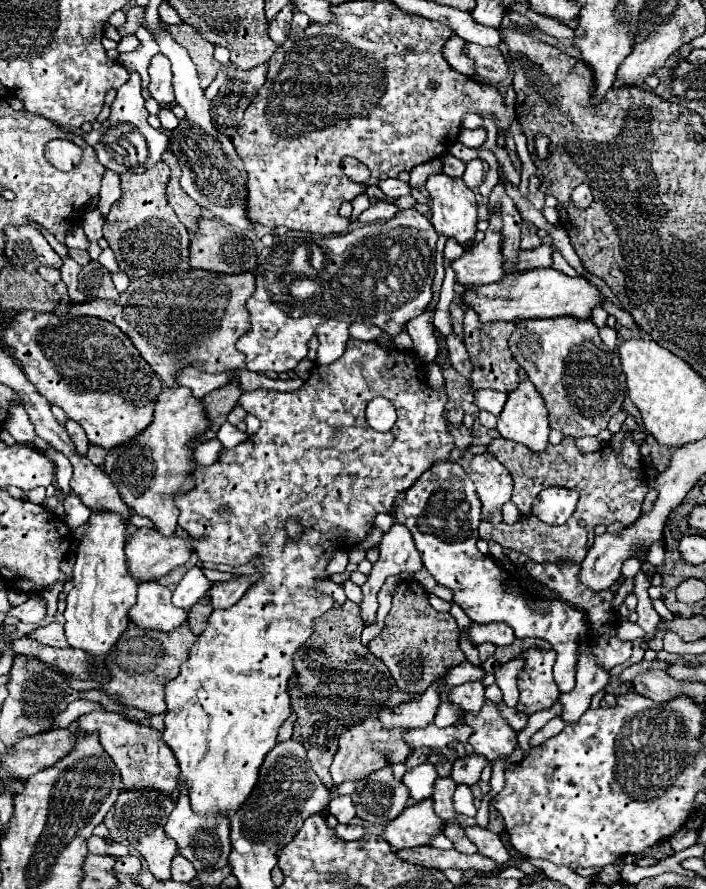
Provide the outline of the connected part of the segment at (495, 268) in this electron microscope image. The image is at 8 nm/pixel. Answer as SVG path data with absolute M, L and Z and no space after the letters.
M491 214L485 238L479 244L471 244L461 258L451 262L457 282L463 288L477 288L477 284L491 284L503 278L501 256L501 216Z

